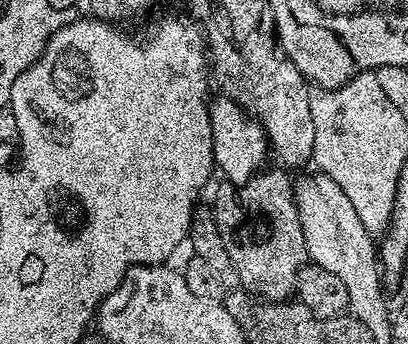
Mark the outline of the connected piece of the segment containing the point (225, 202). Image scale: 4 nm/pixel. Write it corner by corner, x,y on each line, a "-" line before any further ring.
279,167
269,168
258,172
244,185
223,183
223,186
215,193
213,216
217,231
221,231
221,239
229,251
229,259
233,259
233,263
238,267
241,283
248,293
256,298
263,297
259,299
264,302
274,303
288,300
295,293
295,280
299,269
308,264
309,258
304,232
301,229
301,219
298,218
292,174

